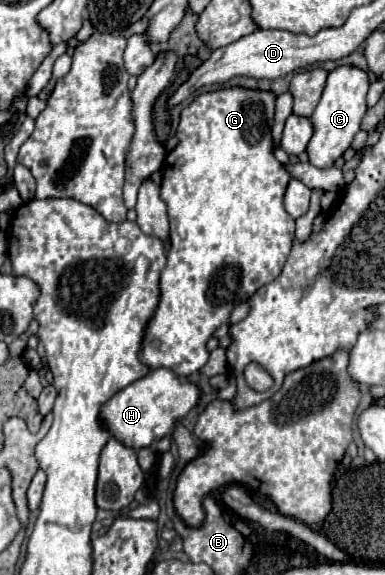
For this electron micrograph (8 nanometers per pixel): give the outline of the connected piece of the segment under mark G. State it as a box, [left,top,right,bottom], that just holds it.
[140,87,294,377]

